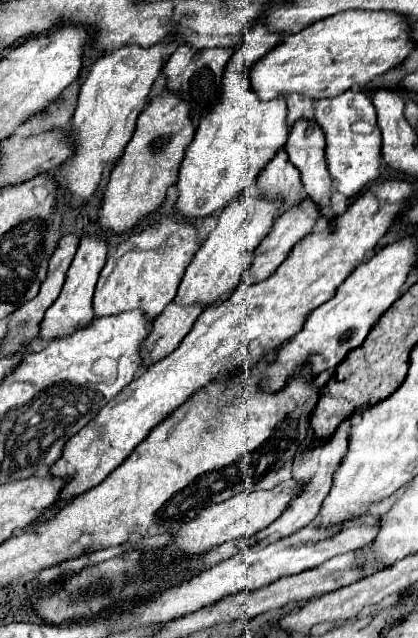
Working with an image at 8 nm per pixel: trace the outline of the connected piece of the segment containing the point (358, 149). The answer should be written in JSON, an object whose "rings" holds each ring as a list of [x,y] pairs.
{"rings":[[[346,91],[334,99],[316,101],[316,123],[324,131],[326,163],[332,179],[336,181],[336,191],[342,193],[346,199],[358,197],[370,183],[380,177],[382,165],[382,137],[372,101],[360,91]]]}

